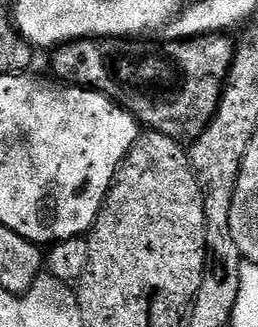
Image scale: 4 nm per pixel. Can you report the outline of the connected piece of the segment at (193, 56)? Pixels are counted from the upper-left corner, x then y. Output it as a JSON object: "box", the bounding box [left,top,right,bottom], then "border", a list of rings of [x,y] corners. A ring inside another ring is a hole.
{"box":[107,33,235,144],"border":[[[228,33],[205,34],[202,38],[184,40],[161,40],[161,54],[143,54],[143,40],[137,40],[137,52],[133,54],[133,40],[129,38],[113,38],[113,50],[107,48],[107,58],[111,60],[107,72],[113,72],[111,92],[115,94],[115,102],[137,119],[142,127],[159,132],[163,136],[171,136],[182,144],[192,144],[205,131],[207,124],[215,116],[219,108],[219,100],[225,91],[225,81],[233,63],[235,42]],[[161,62],[171,62],[171,68],[163,68]]]}

